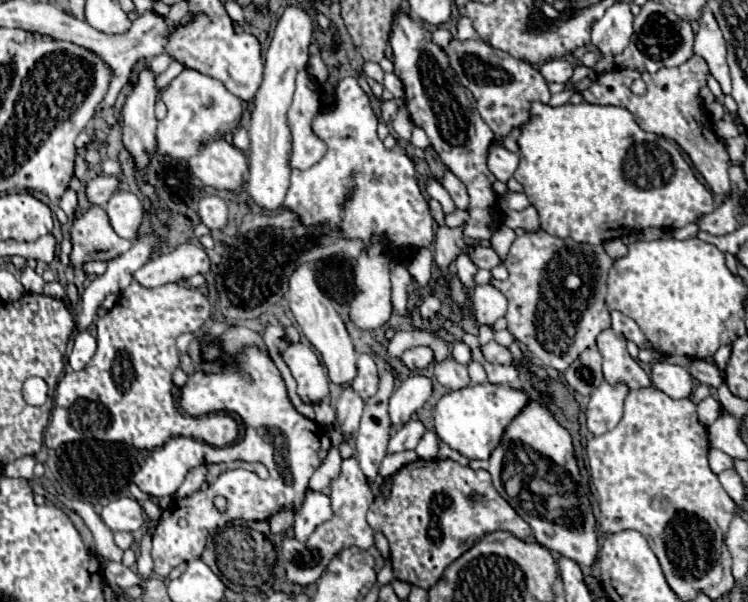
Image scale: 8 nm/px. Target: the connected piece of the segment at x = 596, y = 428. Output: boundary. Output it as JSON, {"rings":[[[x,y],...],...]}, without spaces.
{"rings":[[[602,382],[598,386],[598,390],[590,396],[586,424],[594,436],[600,436],[600,434],[612,430],[620,422],[624,398],[628,396],[628,392],[630,390],[626,388],[626,384]]]}

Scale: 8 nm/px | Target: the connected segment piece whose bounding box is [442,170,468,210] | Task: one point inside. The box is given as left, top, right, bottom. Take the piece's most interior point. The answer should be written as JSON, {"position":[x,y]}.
{"position":[456,189]}

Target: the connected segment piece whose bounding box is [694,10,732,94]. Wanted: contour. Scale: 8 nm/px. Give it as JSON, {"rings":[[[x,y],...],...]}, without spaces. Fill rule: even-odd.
{"rings":[[[704,10],[700,26],[702,30],[698,30],[694,38],[694,54],[702,56],[708,62],[710,74],[718,80],[718,84],[722,86],[722,92],[730,94],[732,86],[730,86],[730,74],[726,64],[726,42],[710,10]]]}

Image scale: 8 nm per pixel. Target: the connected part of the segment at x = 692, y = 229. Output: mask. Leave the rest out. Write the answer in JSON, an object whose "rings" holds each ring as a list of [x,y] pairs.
{"rings":[[[688,224],[688,226],[684,226],[684,228],[670,230],[670,236],[676,238],[676,240],[686,240],[686,238],[696,236],[696,232],[698,232],[698,226],[696,226],[696,224]]]}

